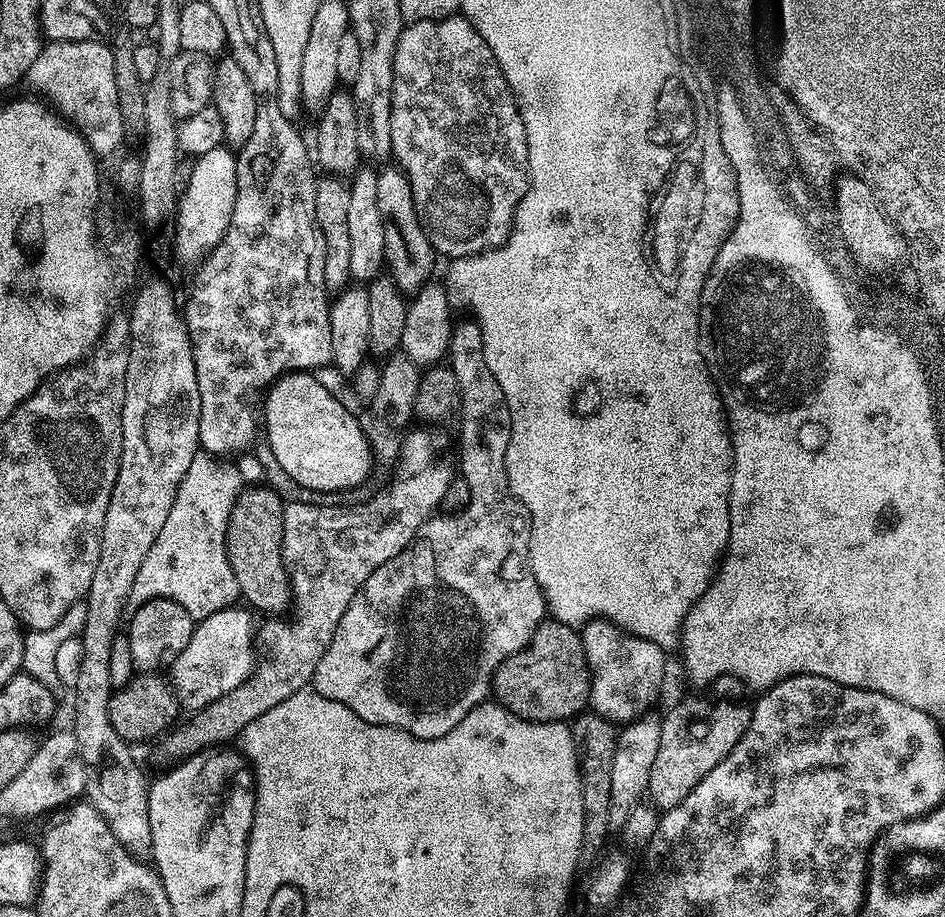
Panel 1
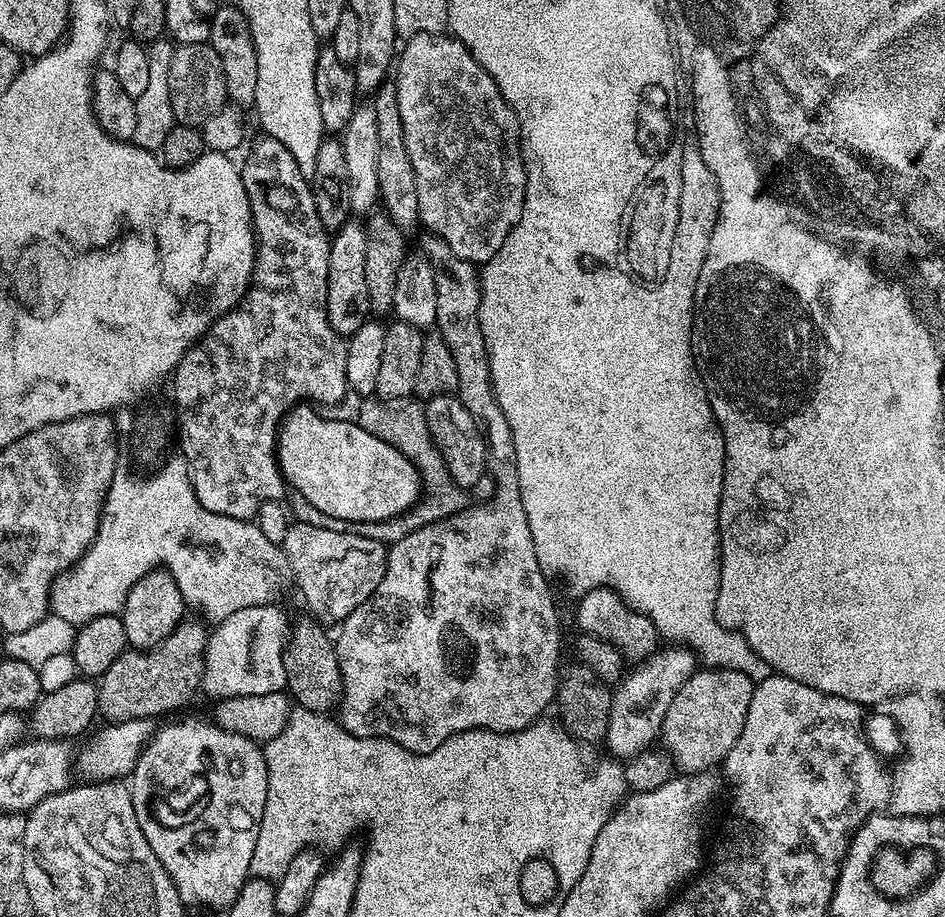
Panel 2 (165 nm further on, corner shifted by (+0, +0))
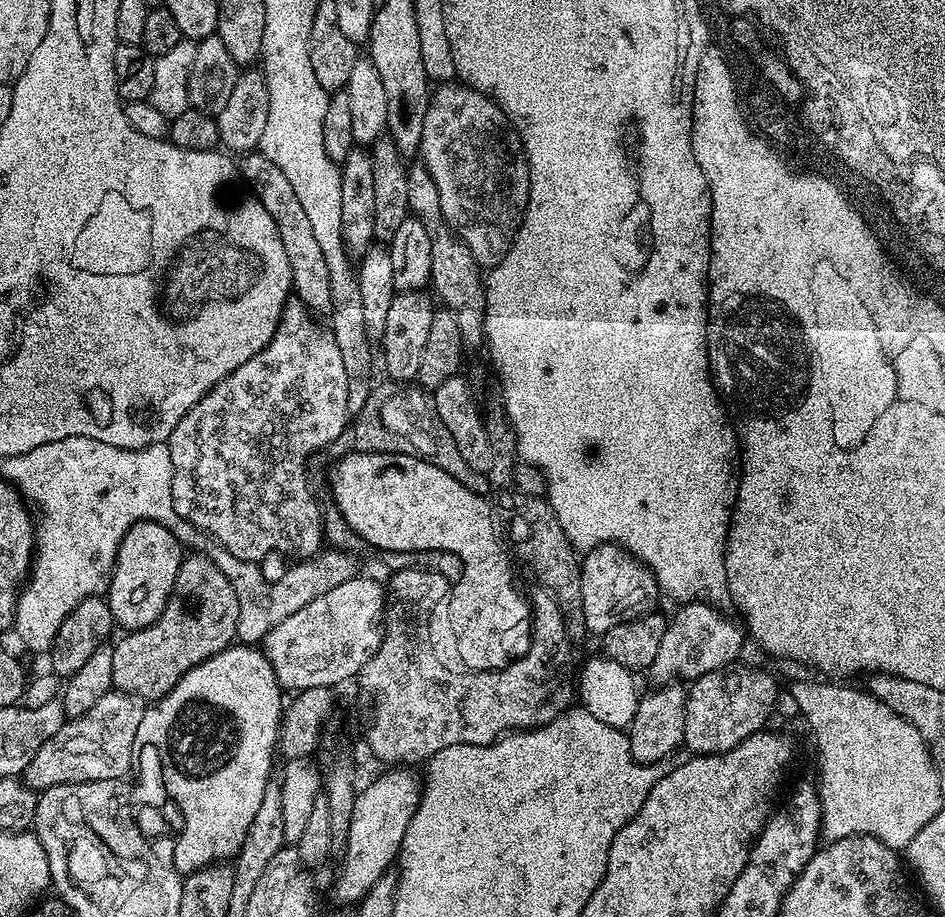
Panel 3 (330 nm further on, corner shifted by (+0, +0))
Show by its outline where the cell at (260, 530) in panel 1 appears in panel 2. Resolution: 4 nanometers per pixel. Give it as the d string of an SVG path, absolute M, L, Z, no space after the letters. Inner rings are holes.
M315 619L300 620L291 625L284 649L284 665L288 675L287 691L297 705L311 712L328 714L339 705L344 687L333 641L328 640L325 625Z

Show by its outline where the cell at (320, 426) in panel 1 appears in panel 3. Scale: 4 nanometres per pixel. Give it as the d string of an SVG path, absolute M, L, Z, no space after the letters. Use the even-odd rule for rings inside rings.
M352 450L352 453L349 454L349 456L344 456L341 458L340 461L336 464L336 469L332 472L332 496L334 499L336 499L336 508L338 511L340 511L340 516L342 519L345 520L346 523L349 524L350 527L353 528L354 531L357 532L358 535L361 536L362 539L365 540L368 544L373 544L374 547L376 547L376 550L379 550L380 552L385 552L386 550L394 550L395 552L438 552L441 554L447 554L449 552L452 556L457 556L458 559L460 559L460 564L464 569L460 572L460 581L453 583L450 588L450 595L446 601L446 609L448 608L448 628L450 631L452 631L452 636L454 639L456 639L456 648L460 654L460 660L465 669L471 670L473 672L494 672L502 668L507 668L510 661L513 659L514 653L512 653L512 647L516 644L516 639L519 638L520 632L527 633L530 628L530 621L532 619L532 609L530 607L530 600L527 595L524 596L522 593L520 593L520 588L518 585L516 585L516 576L514 573L512 573L512 564L513 561L510 559L509 553L506 551L505 545L502 543L500 545L500 540L498 537L496 537L496 524L494 521L492 521L492 508L490 505L487 504L488 500L485 499L483 496L479 496L475 493L474 490L468 490L466 486L462 486L461 482L458 482L457 478L452 478L450 474L445 472L442 469L439 469L438 466L436 466L432 461L429 459L424 459L422 457L416 457L416 456L407 456L404 453L388 453L388 452L366 452L366 451L359 451L359 450Z

